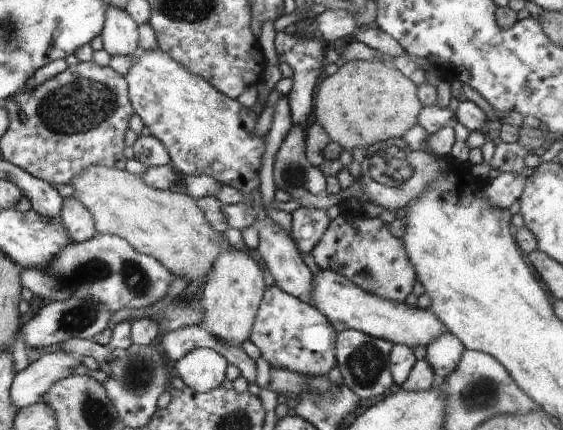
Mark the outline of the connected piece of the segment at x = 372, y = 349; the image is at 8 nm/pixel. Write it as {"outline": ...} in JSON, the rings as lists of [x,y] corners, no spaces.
{"outline":[[[347,329],[336,333],[335,358],[336,365],[342,372],[343,382],[362,401],[364,398],[373,399],[375,396],[387,394],[394,380],[389,368],[390,350],[393,343],[382,338],[369,336],[364,332]]]}

